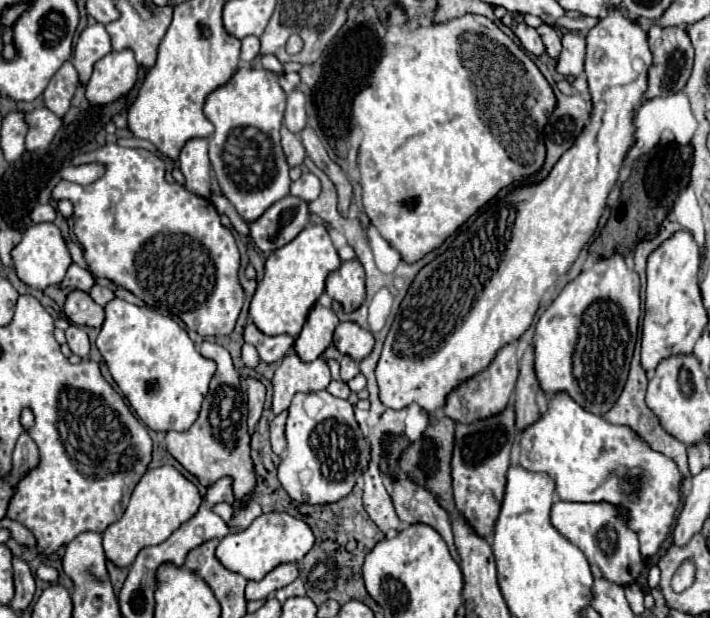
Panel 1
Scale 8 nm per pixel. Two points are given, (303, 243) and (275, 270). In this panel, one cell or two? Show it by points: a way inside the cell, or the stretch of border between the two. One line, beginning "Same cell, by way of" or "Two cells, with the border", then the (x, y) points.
Same cell, by way of (293, 248)

